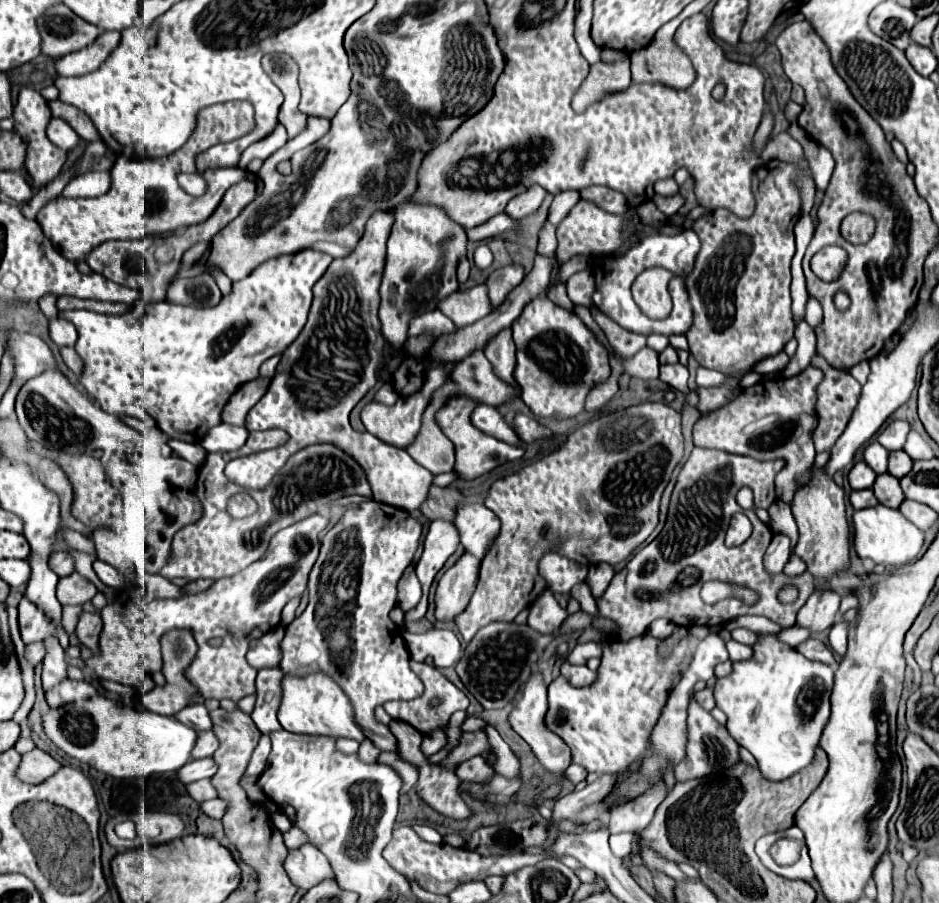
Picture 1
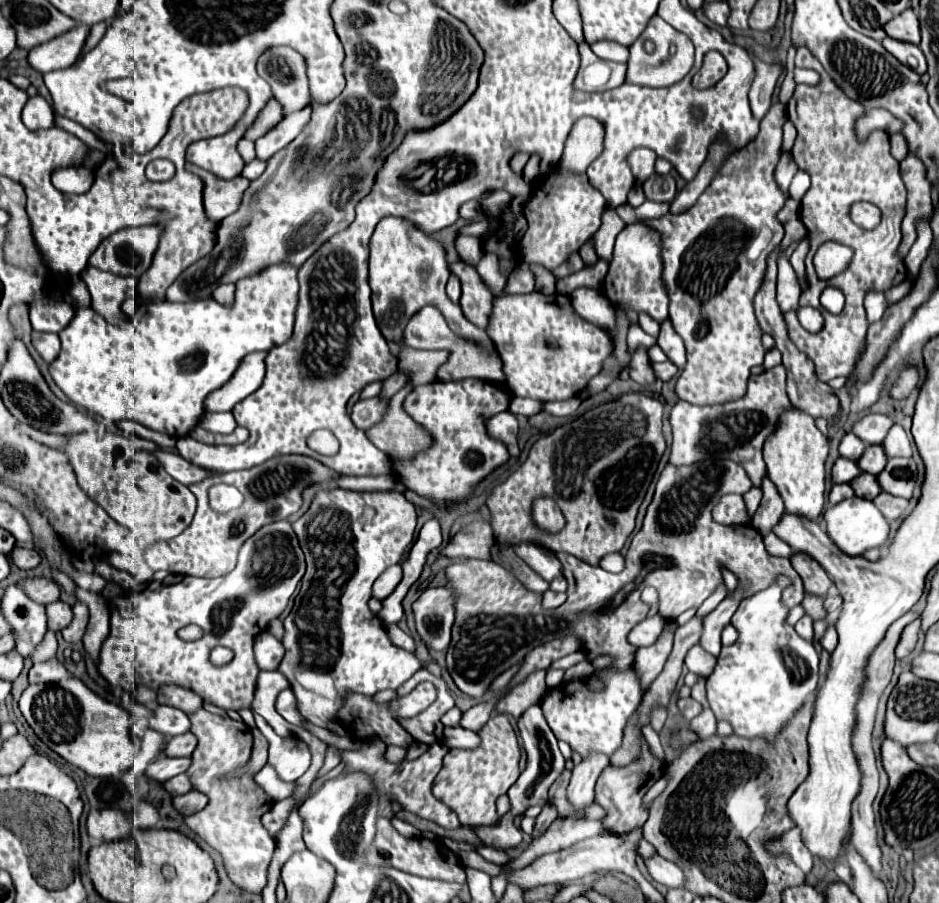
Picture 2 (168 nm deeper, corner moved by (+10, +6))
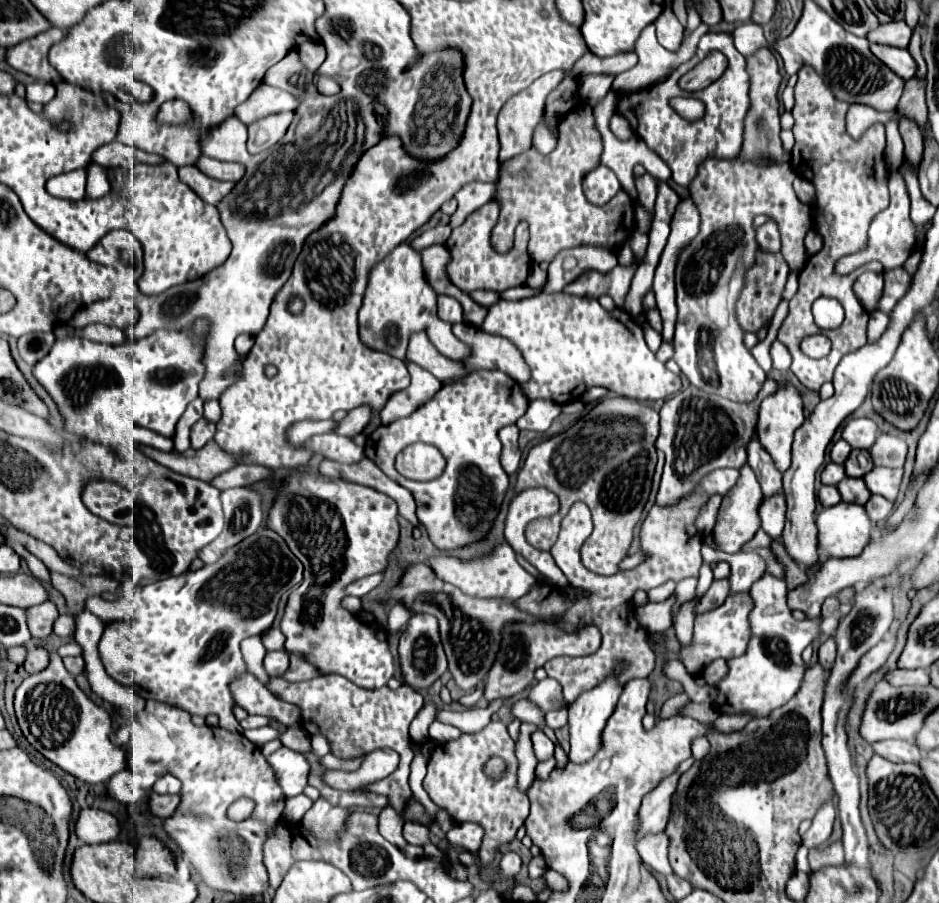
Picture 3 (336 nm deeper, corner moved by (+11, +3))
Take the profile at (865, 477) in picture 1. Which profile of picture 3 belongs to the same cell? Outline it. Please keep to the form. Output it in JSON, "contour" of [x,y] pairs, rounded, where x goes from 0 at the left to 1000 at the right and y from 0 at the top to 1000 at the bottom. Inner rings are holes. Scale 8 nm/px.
{"contour":[[[882,513],[875,522],[875,535],[878,537],[892,537],[899,528],[901,528],[899,515],[892,515],[892,513]]]}

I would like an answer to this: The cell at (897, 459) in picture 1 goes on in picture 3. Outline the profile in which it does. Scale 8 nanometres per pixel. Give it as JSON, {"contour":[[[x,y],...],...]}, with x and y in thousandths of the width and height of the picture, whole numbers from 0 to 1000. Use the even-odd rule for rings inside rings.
{"contour":[[[907,497],[903,511],[899,513],[903,528],[920,528],[924,522],[931,519],[929,504],[920,497]]]}

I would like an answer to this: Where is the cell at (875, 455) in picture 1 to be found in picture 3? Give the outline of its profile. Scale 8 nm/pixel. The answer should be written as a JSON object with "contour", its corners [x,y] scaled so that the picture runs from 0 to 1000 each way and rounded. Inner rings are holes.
{"contour":[[[895,486],[895,488],[890,488],[888,491],[888,495],[886,495],[886,499],[884,499],[884,508],[888,511],[888,513],[899,513],[901,508],[903,508],[903,502],[907,499],[907,495],[899,488],[899,486]]]}

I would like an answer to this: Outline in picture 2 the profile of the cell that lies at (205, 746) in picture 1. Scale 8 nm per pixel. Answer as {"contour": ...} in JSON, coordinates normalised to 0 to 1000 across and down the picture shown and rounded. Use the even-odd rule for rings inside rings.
{"contour":[[[199,811],[193,815],[182,815],[176,824],[176,837],[201,837],[210,826],[210,819]]]}

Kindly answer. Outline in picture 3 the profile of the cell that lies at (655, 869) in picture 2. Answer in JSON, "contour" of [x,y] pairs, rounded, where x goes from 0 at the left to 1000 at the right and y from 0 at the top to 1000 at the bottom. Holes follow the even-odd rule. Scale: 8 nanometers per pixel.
{"contour":[[[707,922],[688,925],[684,931],[679,931],[677,940],[679,940],[686,958],[690,958],[694,965],[705,967],[707,971],[718,967],[711,956],[711,927]]]}

